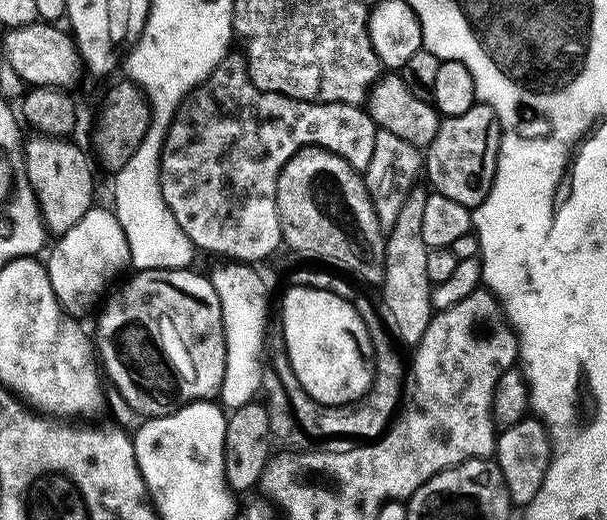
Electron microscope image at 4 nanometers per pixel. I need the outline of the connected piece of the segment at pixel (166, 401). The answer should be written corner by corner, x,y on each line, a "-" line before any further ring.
192,270
135,272
131,281
105,298
98,330
92,333
108,381
110,376
125,405
146,419
174,413
194,401
214,401
222,391
226,336
218,290
215,282

